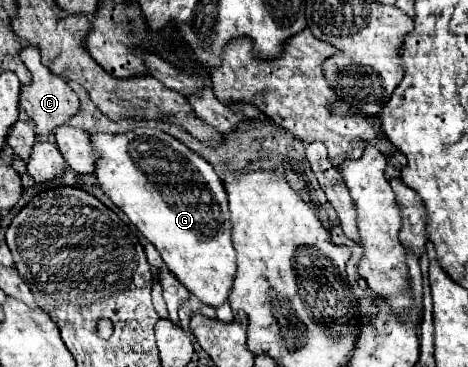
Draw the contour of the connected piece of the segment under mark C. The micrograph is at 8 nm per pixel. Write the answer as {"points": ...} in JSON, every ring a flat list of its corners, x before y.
{"points":[[26,47,20,53,20,59,28,67,32,75,32,83,22,87,20,93,20,119,22,121,32,121,36,125,38,135,48,135,54,133,58,127,66,125,70,117,74,117,80,111,80,99,78,95,68,87,64,77,52,75,52,71,40,63,40,53,34,47]]}

